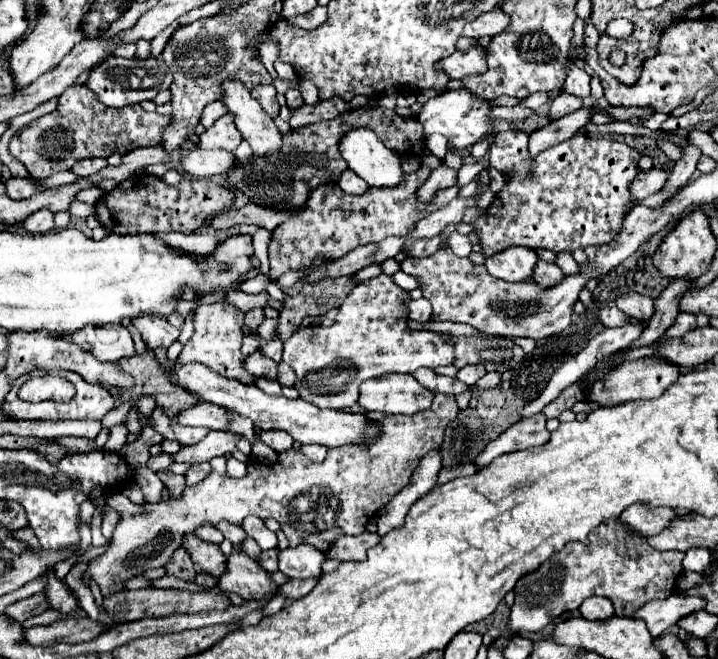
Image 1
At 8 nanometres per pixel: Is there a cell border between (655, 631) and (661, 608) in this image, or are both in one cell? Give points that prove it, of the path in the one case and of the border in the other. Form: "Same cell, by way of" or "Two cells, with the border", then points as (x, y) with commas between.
Same cell, by way of (651, 626)

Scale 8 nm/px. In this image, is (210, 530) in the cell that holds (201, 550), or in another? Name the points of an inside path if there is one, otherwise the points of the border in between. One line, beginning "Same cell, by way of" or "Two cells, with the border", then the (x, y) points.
Two cells, with the border (195, 534), (204, 541), (220, 546)

